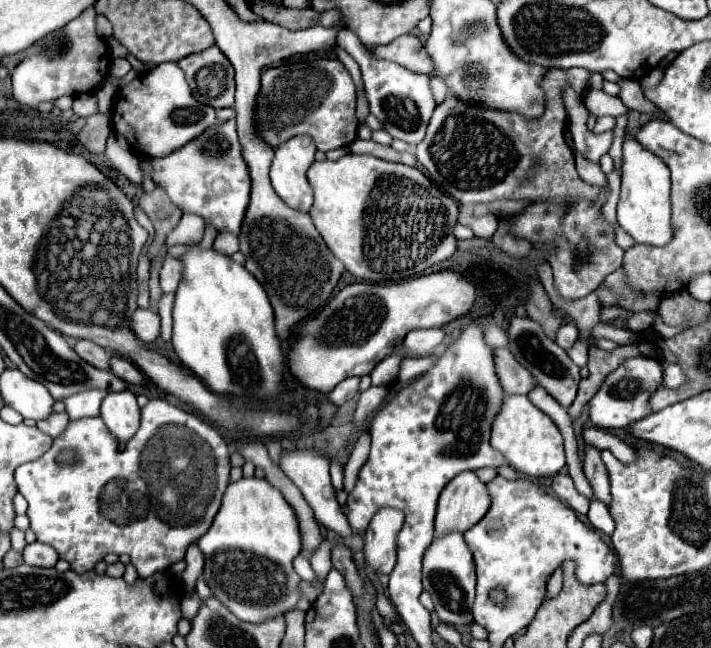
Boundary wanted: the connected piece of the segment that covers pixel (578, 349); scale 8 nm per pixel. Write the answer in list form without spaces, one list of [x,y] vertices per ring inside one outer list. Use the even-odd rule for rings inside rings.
[[[578,340],[578,342],[568,350],[568,354],[570,354],[570,358],[572,358],[580,368],[586,366],[586,362],[588,362],[588,344],[582,342],[582,340]]]

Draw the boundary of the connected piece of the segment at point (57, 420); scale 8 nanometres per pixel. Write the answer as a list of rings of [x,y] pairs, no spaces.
[[[52,412],[46,420],[40,420],[40,422],[38,422],[38,428],[40,428],[42,432],[50,434],[52,438],[56,438],[58,434],[62,434],[62,430],[66,430],[66,426],[68,426],[68,414],[66,414],[66,412],[62,412],[62,414]]]

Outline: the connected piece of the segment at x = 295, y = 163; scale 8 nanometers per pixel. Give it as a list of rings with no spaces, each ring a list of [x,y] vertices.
[[[308,134],[294,136],[276,150],[270,168],[270,180],[276,194],[290,208],[300,212],[310,212],[314,202],[314,192],[306,178],[306,172],[314,162],[314,154],[316,144]]]

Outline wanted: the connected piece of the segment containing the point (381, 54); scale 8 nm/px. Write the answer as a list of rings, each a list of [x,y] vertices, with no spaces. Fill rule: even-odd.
[[[412,34],[400,36],[400,38],[392,40],[390,44],[366,48],[366,50],[374,58],[396,62],[396,64],[400,64],[412,72],[422,72],[422,74],[434,72],[434,64],[430,64],[430,58],[426,58],[426,50],[424,50],[422,42]]]

